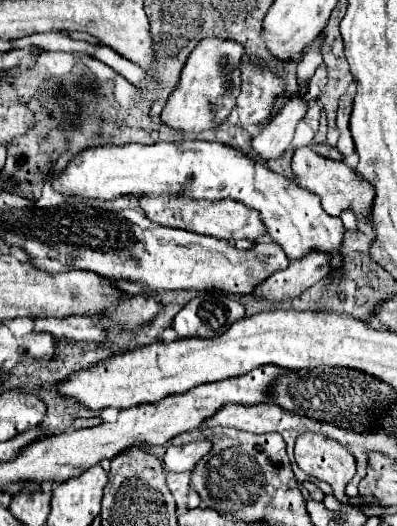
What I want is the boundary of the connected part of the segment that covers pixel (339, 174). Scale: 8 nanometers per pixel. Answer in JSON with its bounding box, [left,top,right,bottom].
[292,147,374,221]

